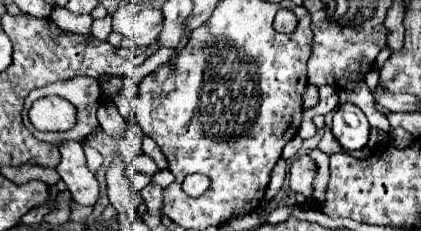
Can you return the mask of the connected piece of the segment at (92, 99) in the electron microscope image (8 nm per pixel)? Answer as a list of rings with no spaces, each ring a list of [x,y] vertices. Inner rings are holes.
[[[74,77],[74,79],[70,79],[70,81],[58,81],[58,83],[54,83],[54,85],[46,85],[46,87],[34,89],[34,91],[30,91],[30,95],[28,95],[26,101],[24,101],[24,108],[21,112],[23,123],[34,137],[40,139],[40,141],[46,141],[46,143],[52,143],[52,145],[60,145],[60,143],[64,143],[64,141],[80,141],[80,143],[82,143],[86,137],[94,135],[94,133],[98,131],[98,127],[100,127],[100,123],[98,123],[98,119],[96,119],[96,109],[100,107],[100,95],[102,95],[100,83],[98,83],[98,79],[94,79],[94,77]],[[46,95],[64,97],[66,101],[70,101],[70,103],[78,109],[78,121],[76,121],[76,125],[74,125],[70,131],[41,132],[32,125],[28,117],[28,109],[30,109],[30,105],[32,105],[36,99],[46,97]]]

